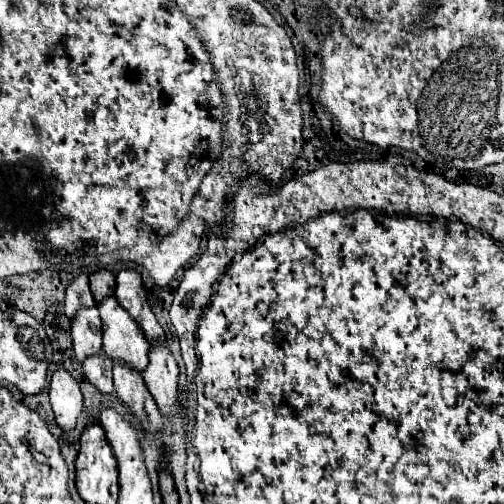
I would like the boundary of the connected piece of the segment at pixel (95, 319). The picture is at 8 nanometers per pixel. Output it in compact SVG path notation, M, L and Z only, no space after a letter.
M97 306L79 310L77 318L71 326L71 338L73 338L73 352L79 362L83 362L87 356L97 354L101 350L101 318Z

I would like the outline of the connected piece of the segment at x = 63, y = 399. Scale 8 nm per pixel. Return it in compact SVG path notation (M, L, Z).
M61 368L55 370L49 384L49 398L57 426L61 430L73 430L83 410L83 394L75 378Z

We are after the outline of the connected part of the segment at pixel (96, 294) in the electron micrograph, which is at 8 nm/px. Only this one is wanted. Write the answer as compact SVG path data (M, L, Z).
M99 270L99 272L93 272L89 276L91 280L91 292L93 292L93 298L95 298L95 304L99 306L101 300L113 296L113 290L115 290L115 276L109 272L109 270Z

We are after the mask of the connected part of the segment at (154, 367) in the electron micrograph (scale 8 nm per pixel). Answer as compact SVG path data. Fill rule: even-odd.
M151 346L149 352L149 366L143 372L143 380L161 410L163 416L177 414L177 376L179 368L175 358L171 356L167 346Z

